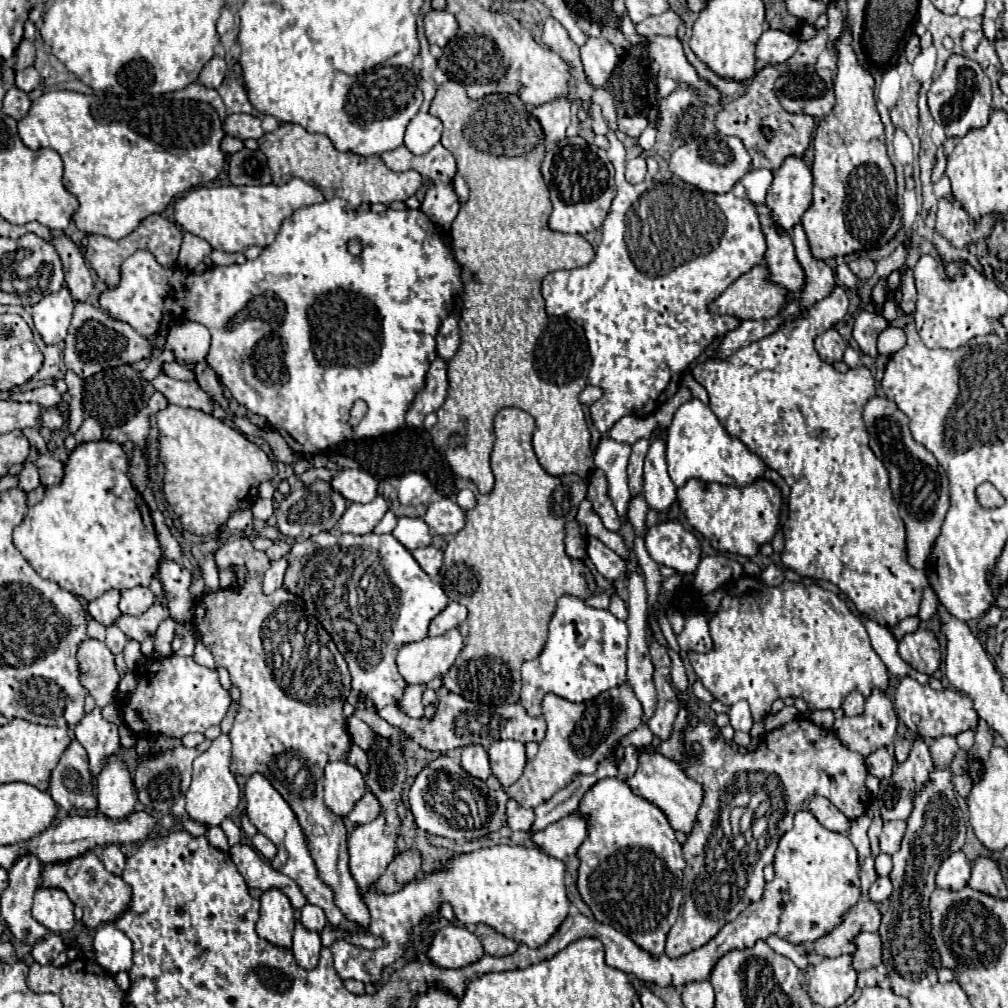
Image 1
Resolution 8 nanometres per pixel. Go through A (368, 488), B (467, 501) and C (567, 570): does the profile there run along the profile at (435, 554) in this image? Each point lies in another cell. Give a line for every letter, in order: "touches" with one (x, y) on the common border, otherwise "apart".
A: apart
B: apart
C: touches (441, 563)

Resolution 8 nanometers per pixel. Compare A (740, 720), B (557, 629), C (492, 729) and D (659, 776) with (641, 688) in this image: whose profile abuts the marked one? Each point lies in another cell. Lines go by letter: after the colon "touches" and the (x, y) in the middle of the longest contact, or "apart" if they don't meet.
A: apart
B: touches (626, 650)
C: apart
D: apart

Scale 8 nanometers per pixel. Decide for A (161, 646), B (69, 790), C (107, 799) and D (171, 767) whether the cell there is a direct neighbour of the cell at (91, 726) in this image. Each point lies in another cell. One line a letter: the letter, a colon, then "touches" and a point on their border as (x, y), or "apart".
A: apart
B: touches (87, 758)
C: touches (105, 766)
D: apart

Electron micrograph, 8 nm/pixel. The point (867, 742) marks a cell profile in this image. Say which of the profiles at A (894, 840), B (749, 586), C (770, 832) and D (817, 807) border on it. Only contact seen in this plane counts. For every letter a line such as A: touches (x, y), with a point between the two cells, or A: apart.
A: apart
B: touches (876, 688)
C: touches (845, 745)
D: apart

